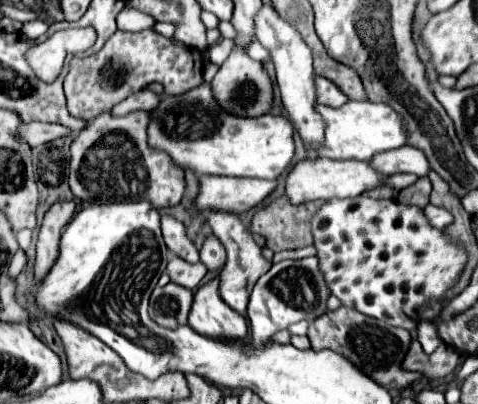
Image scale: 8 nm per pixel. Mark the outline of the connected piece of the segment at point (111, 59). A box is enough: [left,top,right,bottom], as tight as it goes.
[65,30,203,120]

